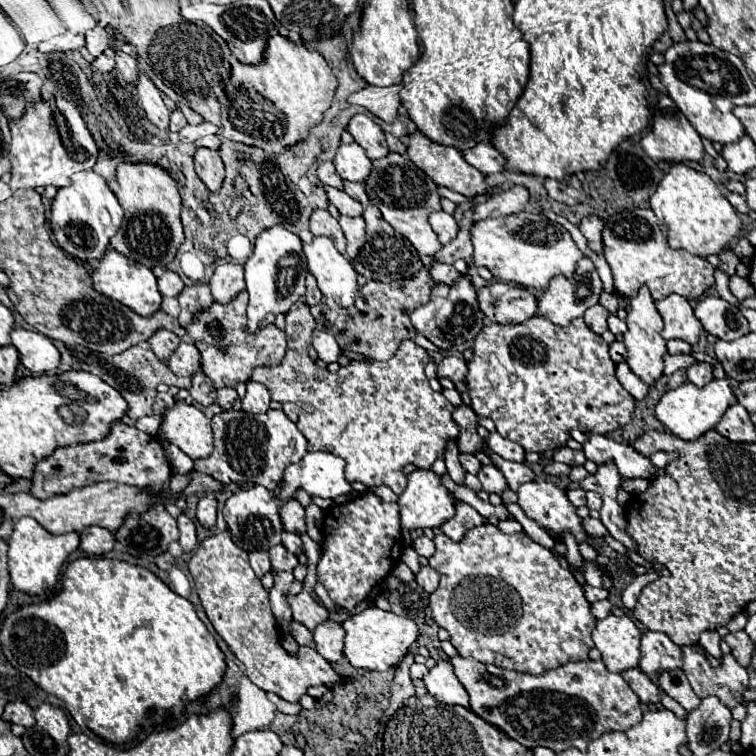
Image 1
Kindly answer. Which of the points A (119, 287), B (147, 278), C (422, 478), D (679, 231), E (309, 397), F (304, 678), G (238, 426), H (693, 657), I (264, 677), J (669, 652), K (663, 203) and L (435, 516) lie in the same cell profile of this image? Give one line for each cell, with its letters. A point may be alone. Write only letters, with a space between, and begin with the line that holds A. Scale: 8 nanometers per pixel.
A B
C L
D K
E
F I
G
H
J

